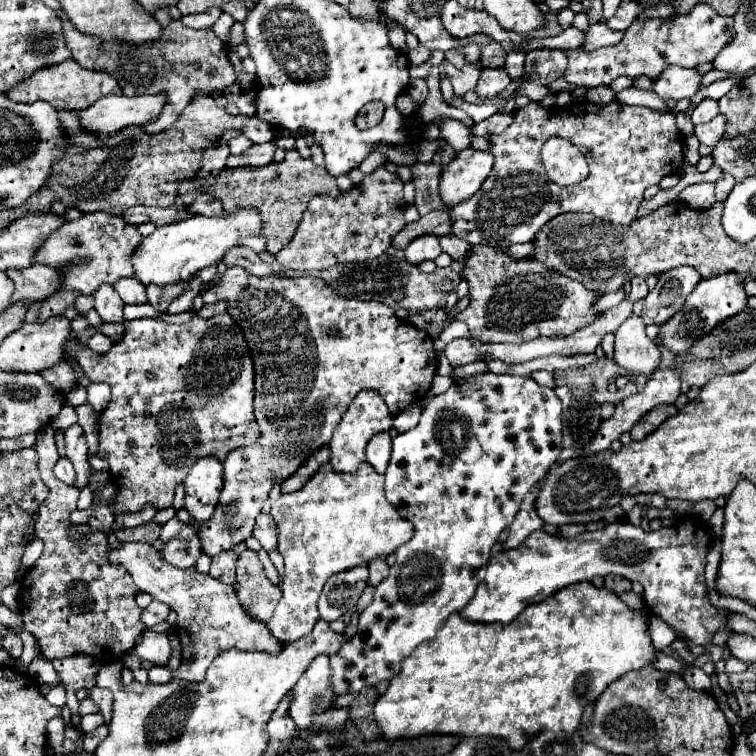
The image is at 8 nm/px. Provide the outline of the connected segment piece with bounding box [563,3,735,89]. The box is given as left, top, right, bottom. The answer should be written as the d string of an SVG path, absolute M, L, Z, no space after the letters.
M699 3L689 15L635 21L627 29L623 41L617 45L601 47L595 51L567 51L569 65L563 79L567 79L571 85L581 85L587 89L609 85L619 75L627 75L631 79L645 75L655 81L669 65L699 67L703 63L711 63L719 55L719 51L727 47L727 43L731 43L733 37L733 17L721 17L711 9L711 5Z

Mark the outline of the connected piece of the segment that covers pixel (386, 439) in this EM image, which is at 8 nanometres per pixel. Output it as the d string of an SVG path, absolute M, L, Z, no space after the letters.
M377 433L367 443L367 463L373 465L377 473L385 473L387 463L391 457L391 435L389 433Z

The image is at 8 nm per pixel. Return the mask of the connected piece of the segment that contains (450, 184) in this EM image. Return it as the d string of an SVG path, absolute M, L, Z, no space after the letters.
M465 149L459 151L457 157L443 167L441 175L441 199L445 205L455 205L467 201L479 187L483 185L483 179L491 173L493 167L493 155L489 151L475 151Z

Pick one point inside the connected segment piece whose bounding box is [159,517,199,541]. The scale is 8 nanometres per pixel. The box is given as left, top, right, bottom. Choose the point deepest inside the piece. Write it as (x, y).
(170, 528)

